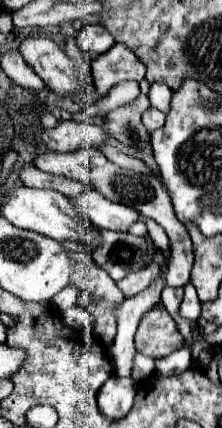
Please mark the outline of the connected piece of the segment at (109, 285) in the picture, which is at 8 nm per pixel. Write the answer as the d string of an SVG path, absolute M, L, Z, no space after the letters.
M94 268L94 282L82 280L84 290L90 292L90 301L87 310L94 316L94 334L100 337L104 344L110 344L117 333L117 321L114 310L118 304L124 302L124 294L118 290L114 280L102 270Z

